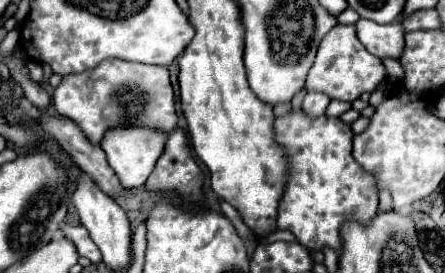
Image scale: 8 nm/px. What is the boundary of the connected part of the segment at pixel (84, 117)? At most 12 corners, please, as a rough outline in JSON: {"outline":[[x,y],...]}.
{"outline":[[105,59],[53,105],[93,143],[109,127],[177,125],[167,67]]}

